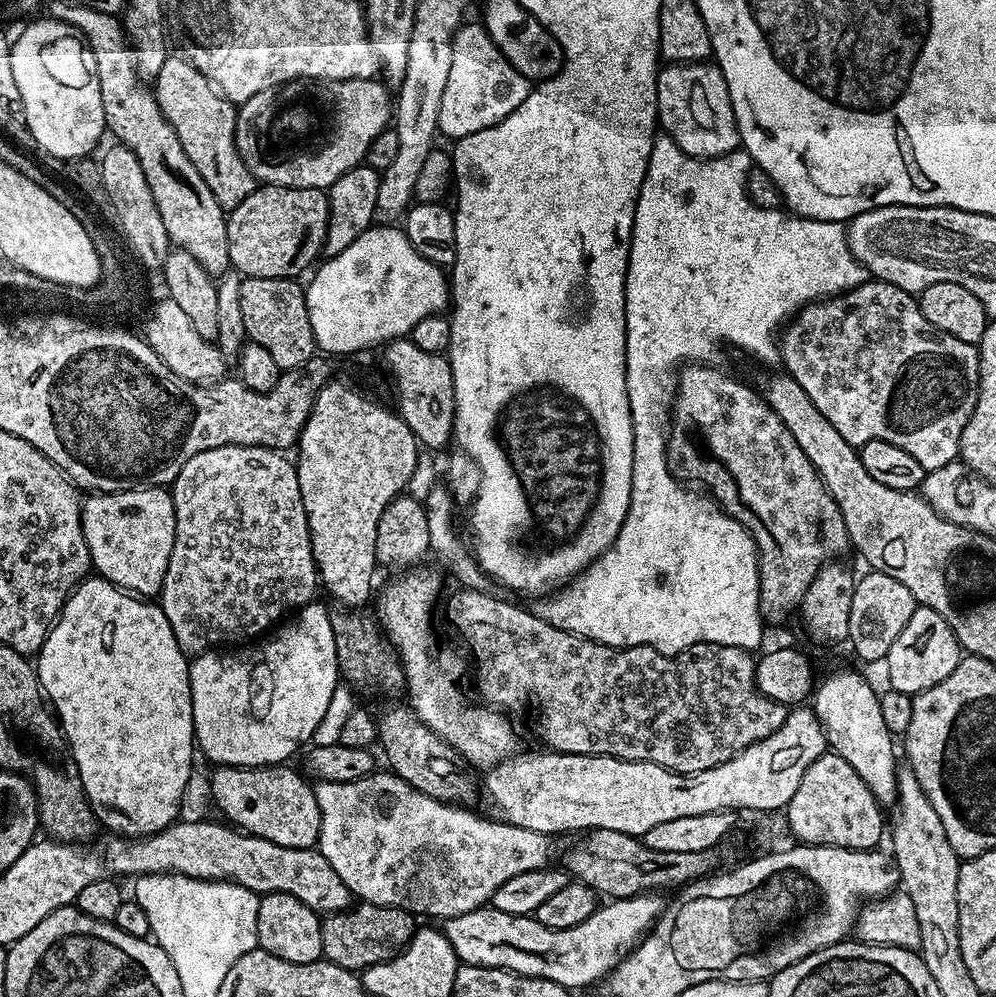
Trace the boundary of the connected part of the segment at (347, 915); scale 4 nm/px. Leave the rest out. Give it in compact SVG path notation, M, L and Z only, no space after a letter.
M360 902L347 912L334 912L323 917L320 926L323 959L351 970L363 970L378 963L385 963L407 947L417 928L413 913L401 908Z

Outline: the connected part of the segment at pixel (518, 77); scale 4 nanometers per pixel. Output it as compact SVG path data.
M465 23L452 43L450 78L446 78L446 90L442 90L442 106L438 110L439 131L451 138L461 138L486 130L518 110L526 102L529 91L530 81L500 53L483 23Z

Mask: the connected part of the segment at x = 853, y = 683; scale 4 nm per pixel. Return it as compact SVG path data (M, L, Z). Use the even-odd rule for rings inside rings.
M832 672L824 681L817 683L814 688L814 700L816 696L816 704L814 703L814 711L820 719L820 724L824 727L824 736L828 740L828 748L835 752L837 756L846 758L846 762L850 762L850 766L854 766L854 770L858 770L858 778L862 778L862 782L866 782L866 786L870 786L870 794L874 794L874 798L880 803L881 806L892 806L896 802L896 774L898 765L896 765L896 752L898 756L898 748L894 743L894 737L890 730L886 730L886 722L882 719L882 706L880 705L880 697L877 689L872 689L872 684L864 676L859 676L856 672Z

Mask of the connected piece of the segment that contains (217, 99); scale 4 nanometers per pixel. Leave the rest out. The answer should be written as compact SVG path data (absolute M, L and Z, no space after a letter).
M172 54L166 62L162 62L162 70L158 70L158 78L154 82L156 101L174 134L178 134L178 142L182 142L182 150L186 150L186 158L194 162L198 174L202 174L202 182L210 186L214 198L221 208L231 210L237 208L251 192L256 191L258 181L252 171L242 162L236 149L236 113L237 105L229 102L213 85L212 81L198 71L183 55Z

